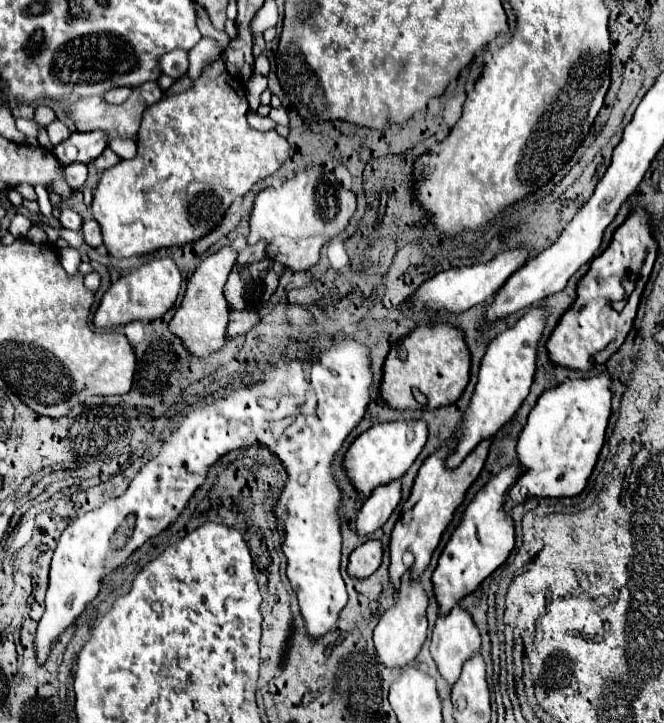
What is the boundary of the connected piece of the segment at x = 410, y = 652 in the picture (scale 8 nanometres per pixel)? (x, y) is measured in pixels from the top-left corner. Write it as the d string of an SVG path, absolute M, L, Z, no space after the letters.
M404 576L398 592L394 594L394 604L380 616L378 626L374 628L374 644L382 664L402 668L404 664L416 658L426 640L426 630L428 630L426 608L428 608L428 596L422 582L418 578Z

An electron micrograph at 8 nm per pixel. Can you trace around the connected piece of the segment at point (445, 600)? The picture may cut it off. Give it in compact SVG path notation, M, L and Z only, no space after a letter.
M518 462L504 468L502 472L492 476L492 480L474 496L474 500L464 510L464 516L462 516L458 528L454 530L452 538L448 540L446 548L442 550L442 554L438 558L438 566L432 576L436 600L440 604L440 614L446 614L448 610L452 610L460 598L474 592L484 578L488 578L498 566L502 566L508 560L508 556L516 544L516 538L514 538L514 520L504 510L504 506L506 506L504 496L508 494L514 480L522 472L524 472L524 468Z

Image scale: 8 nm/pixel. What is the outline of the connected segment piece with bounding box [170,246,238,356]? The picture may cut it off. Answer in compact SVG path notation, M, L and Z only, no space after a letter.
M224 246L216 254L204 258L192 278L188 280L188 288L180 308L176 310L174 318L170 320L170 332L182 338L184 346L196 356L208 356L220 350L226 342L226 322L228 322L228 302L224 296L224 286L232 266L236 264L238 252L230 246Z

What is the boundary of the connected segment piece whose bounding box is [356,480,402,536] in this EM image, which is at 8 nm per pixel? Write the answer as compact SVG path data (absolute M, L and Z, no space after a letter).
M392 480L390 484L374 488L370 498L364 502L362 510L358 512L356 518L358 534L366 536L378 530L396 510L400 500L402 500L402 480Z

